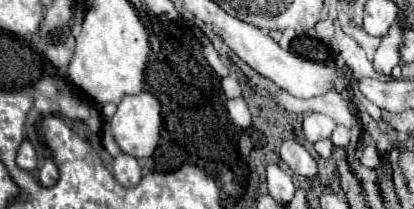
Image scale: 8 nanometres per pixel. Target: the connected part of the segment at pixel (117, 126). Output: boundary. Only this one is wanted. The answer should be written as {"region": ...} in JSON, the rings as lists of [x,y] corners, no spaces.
{"region":[[[142,91],[138,95],[126,95],[122,99],[116,115],[110,119],[110,133],[118,143],[118,147],[122,149],[122,153],[130,153],[132,157],[140,159],[140,157],[150,157],[156,151],[160,139],[160,125],[162,117],[158,101],[148,91]]]}

